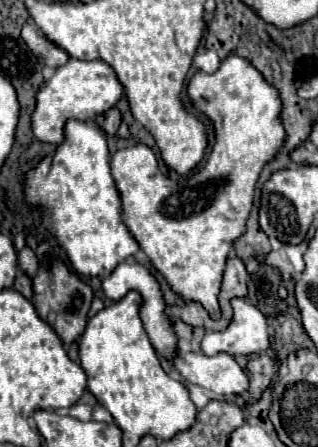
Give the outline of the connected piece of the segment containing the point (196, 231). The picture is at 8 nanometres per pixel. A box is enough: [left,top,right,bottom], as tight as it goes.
[111,56,285,320]

